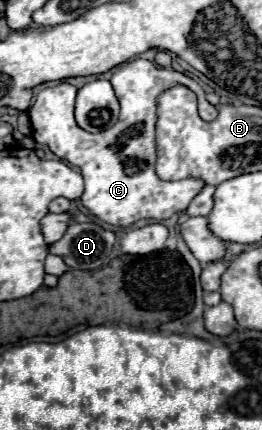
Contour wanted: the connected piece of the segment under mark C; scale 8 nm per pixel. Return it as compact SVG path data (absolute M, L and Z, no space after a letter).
M130 59L118 65L110 83L120 101L120 119L112 129L96 135L80 129L74 121L74 99L78 89L70 83L61 82L56 87L46 87L44 91L40 91L34 105L28 109L32 137L36 139L36 143L50 147L50 151L60 159L80 167L86 183L80 203L104 223L126 227L144 217L152 217L156 221L168 219L174 213L184 211L194 195L204 187L204 183L200 183L200 179L160 181L156 177L156 95L160 95L160 91L168 87L174 87L176 83L182 83L198 95L198 111L204 121L216 119L218 109L206 101L204 89L194 79L174 69L156 67L156 63L146 59Z

